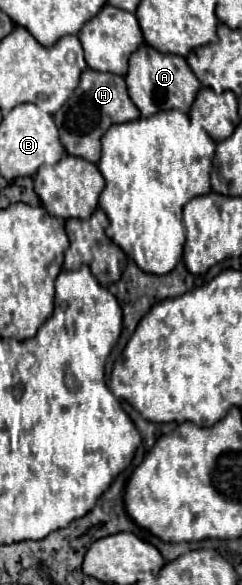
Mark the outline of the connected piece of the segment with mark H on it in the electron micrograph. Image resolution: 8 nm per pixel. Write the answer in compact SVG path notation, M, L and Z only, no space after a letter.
M86 68L82 72L74 96L54 114L56 126L60 130L60 142L64 144L66 152L86 160L100 158L100 140L104 132L112 126L112 122L130 122L134 118L140 118L140 110L130 100L124 78L118 74L98 72L92 68Z

